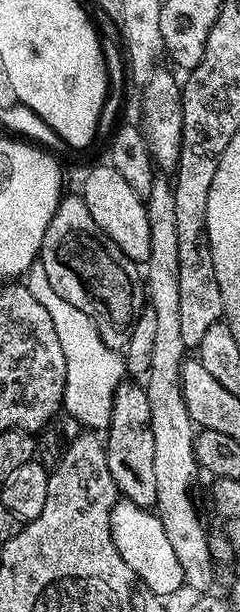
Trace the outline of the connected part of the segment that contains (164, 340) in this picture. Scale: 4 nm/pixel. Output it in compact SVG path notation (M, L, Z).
M162 177L155 178L149 193L144 196L146 212L148 213L148 257L144 264L144 295L152 313L156 313L156 337L152 344L152 361L150 370L144 376L144 386L148 397L148 413L152 429L152 458L154 461L154 479L156 481L156 501L154 507L158 519L164 527L164 534L172 545L173 552L182 570L182 577L187 588L194 591L206 591L214 583L214 567L216 561L210 556L208 530L202 525L198 511L194 508L194 499L190 496L190 486L194 483L194 474L199 474L200 468L194 462L195 424L190 421L190 414L184 405L182 397L182 360L188 348L180 338L180 288L176 282L176 260L174 247L176 245L176 197L174 188Z

